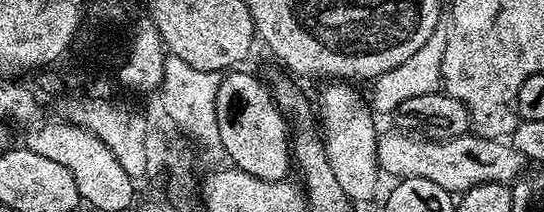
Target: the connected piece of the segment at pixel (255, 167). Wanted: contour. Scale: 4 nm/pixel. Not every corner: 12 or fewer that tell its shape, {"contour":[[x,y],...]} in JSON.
{"contour":[[257,77],[218,87],[228,160],[264,181],[291,169],[291,129]]}

